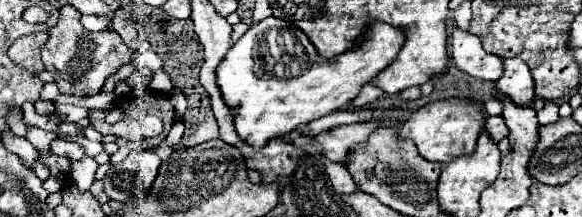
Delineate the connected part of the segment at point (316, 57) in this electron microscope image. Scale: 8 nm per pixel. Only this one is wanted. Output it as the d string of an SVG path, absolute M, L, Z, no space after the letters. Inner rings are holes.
M269 17L253 25L235 45L231 45L231 51L217 67L217 85L225 105L237 111L233 123L239 139L255 149L261 149L271 139L283 137L353 101L361 87L369 83L381 67L395 59L403 41L403 31L377 21L369 25L367 37L359 47L337 55L337 59L323 59L303 31L293 25L285 27L283 21ZM267 39L295 39L295 43L307 47L307 67L279 67L279 77L267 77L263 73L263 57L259 57L259 43Z

